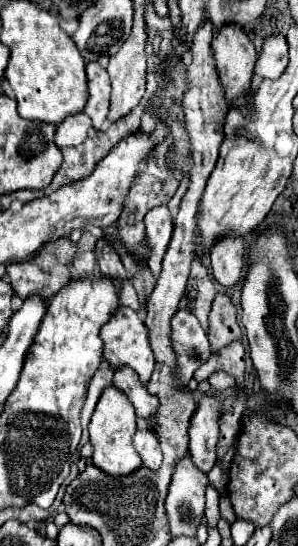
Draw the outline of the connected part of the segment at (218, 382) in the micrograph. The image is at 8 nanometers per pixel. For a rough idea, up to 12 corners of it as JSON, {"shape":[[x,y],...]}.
{"shape":[[223,371],[213,373],[208,381],[214,391],[235,386],[234,378]]}

